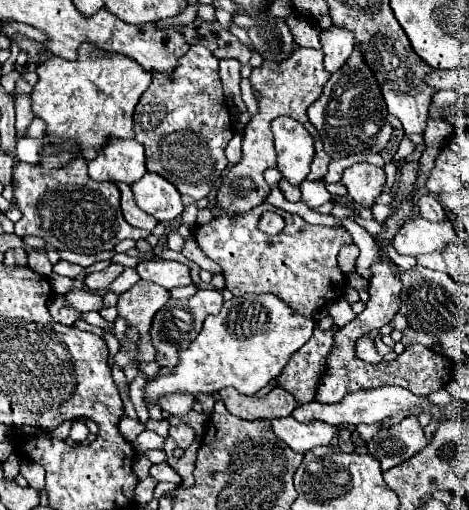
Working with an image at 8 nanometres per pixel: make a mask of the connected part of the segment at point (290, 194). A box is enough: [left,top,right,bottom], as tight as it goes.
[281,178,301,202]

